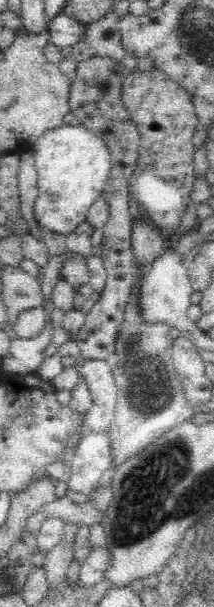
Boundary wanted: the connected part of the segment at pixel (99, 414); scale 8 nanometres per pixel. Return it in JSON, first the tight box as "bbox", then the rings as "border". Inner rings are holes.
{"bbox":[77,359,117,432],"border":[[[87,359],[77,371],[87,381],[92,398],[92,407],[83,418],[85,431],[105,432],[111,426],[117,398],[113,368],[106,360]]]}

